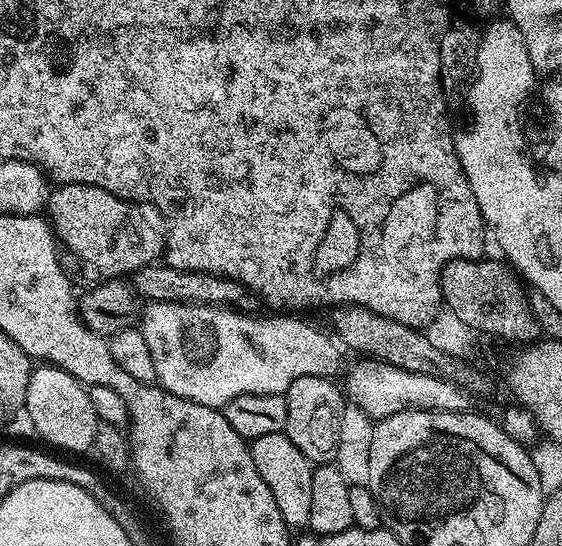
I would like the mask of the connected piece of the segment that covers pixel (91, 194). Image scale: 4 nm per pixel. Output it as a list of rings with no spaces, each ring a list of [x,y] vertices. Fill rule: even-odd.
[[[77,182],[57,185],[51,191],[46,214],[59,241],[88,265],[96,280],[131,276],[143,266],[153,265],[166,250],[166,223],[160,211],[151,204],[114,196],[106,188]]]

